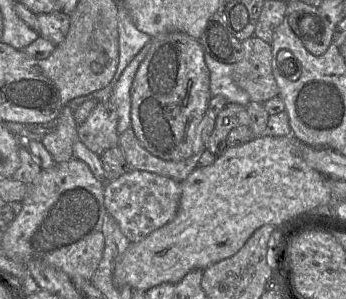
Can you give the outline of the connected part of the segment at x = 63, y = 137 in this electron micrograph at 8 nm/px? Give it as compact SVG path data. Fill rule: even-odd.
M66 105L56 118L55 130L46 134L41 140L56 163L74 158L73 144L79 139L78 126L73 116L73 110Z

